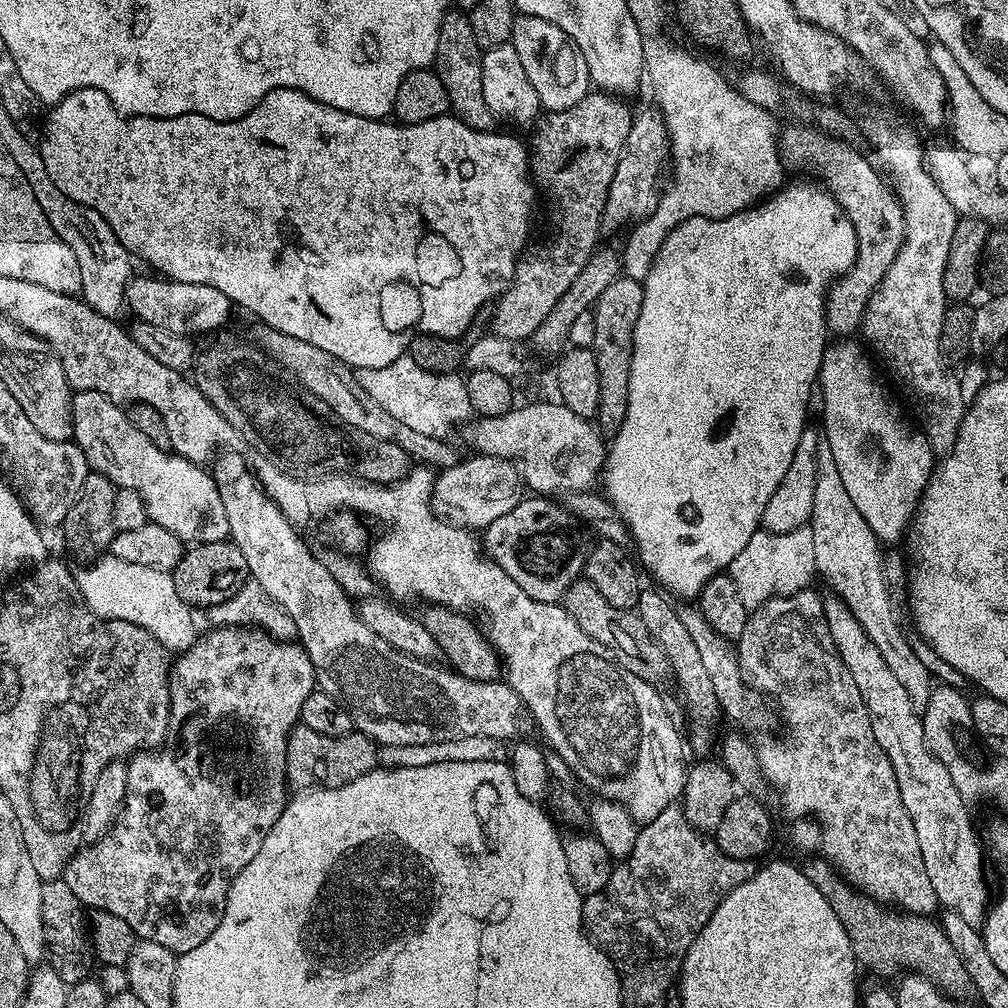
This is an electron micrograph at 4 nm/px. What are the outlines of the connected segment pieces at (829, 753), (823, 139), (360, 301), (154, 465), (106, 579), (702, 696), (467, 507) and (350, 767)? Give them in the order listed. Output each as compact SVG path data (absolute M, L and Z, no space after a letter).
M813 590L794 592L791 595L773 596L761 608L755 609L746 622L746 630L742 630L738 641L740 668L745 680L757 693L774 699L780 703L780 712L784 715L784 728L788 733L777 740L764 740L755 745L758 762L764 771L765 781L780 791L780 800L792 818L811 817L821 828L819 851L823 859L829 860L837 872L848 880L859 891L864 892L873 900L897 909L910 912L914 916L927 916L935 913L938 901L934 894L934 886L930 886L930 878L926 875L926 866L922 862L922 849L918 846L918 834L914 834L914 822L910 822L910 814L906 814L906 806L902 806L902 794L898 794L898 782L894 778L894 766L890 766L890 758L886 758L886 750L878 746L878 738L874 738L874 730L870 726L868 711L864 705L858 686L854 686L854 678L850 678L850 670L842 662L838 650L834 646L834 638L830 634L830 626L824 617L824 601L821 593Z
M815 126L807 127L788 128L785 132L783 129L779 133L780 158L785 169L792 171L793 168L794 171L800 172L796 174L811 174L819 178L846 210L856 231L858 254L854 266L828 289L826 301L829 333L848 338L853 335L855 328L857 331L863 325L866 306L882 282L886 270L890 270L904 242L904 208L893 189L886 182L884 185L867 158L858 149L851 148L847 139L821 132Z
M97 88L74 90L70 94L66 94L66 98L62 98L57 104L51 105L49 112L52 113L49 114L48 121L44 124L44 137L38 140L38 147L42 154L42 162L46 162L46 170L50 173L54 186L58 186L58 190L62 190L62 194L66 194L74 202L78 202L90 210L98 210L98 214L102 214L102 218L110 226L110 230L114 230L114 234L122 242L122 246L128 249L133 257L139 258L141 256L146 263L153 264L160 271L157 273L163 274L169 280L214 286L218 290L222 290L222 294L226 294L226 298L232 301L237 309L245 308L246 311L253 312L260 319L259 323L263 327L273 328L282 334L290 334L290 338L298 338L302 342L311 342L312 345L320 347L321 350L326 350L326 354L334 354L334 358L338 358L353 370L390 366L390 362L394 362L399 356L407 353L410 342L418 333L429 336L444 336L448 340L463 337L465 335L463 332L471 326L472 319L479 314L480 307L487 300L492 302L504 295L504 291L508 289L514 278L516 265L520 263L522 253L529 247L528 231L532 228L532 203L536 200L536 192L538 196L537 185L530 175L529 145L525 141L524 145L518 137L507 136L504 132L471 128L469 124L463 124L454 114L430 118L426 122L418 122L417 124L401 124L399 122L388 124L387 119L371 120L354 114L346 114L346 110L334 110L334 106L326 106L322 102L310 98L304 92L299 92L293 88L274 89L270 94L266 94L261 98L260 104L253 112L247 112L246 115L237 120L211 120L202 114L182 114L174 118L125 116L124 113L116 109L114 102L110 102L110 98L106 94L102 94L102 90Z
M77 391L72 408L72 440L86 454L89 469L104 473L117 488L138 490L151 523L166 526L170 534L189 545L229 539L226 506L222 506L220 491L209 471L203 472L199 463L172 450L154 446L130 422L127 411L102 393Z
M110 554L101 555L89 564L92 564L89 568L77 571L75 578L80 599L93 614L103 620L121 620L142 626L142 630L154 634L154 638L158 638L158 642L162 642L162 646L172 654L185 652L196 641L198 629L192 617L193 609L178 598L171 572L138 566L135 562L122 562L122 558Z
M641 587L640 597L636 603L635 611L639 613L642 622L645 623L646 630L653 639L663 645L665 654L668 655L671 664L671 675L676 678L676 684L680 687L680 692L686 700L688 710L688 724L692 727L692 740L690 736L690 748L697 752L697 757L704 758L717 743L716 723L722 720L722 711L718 698L715 696L714 685L710 680L709 671L705 669L705 663L698 652L698 646L694 644L693 638L686 630L685 623L681 621L676 613L677 605L671 604L659 587Z
M472 454L469 460L461 459L454 466L443 469L439 473L432 491L432 508L436 511L437 516L449 520L452 524L457 524L459 528L483 530L490 526L490 522L502 518L502 514L510 514L510 510L518 506L525 492L526 488L522 483L519 467L513 461L503 460L501 456Z
M297 723L288 736L288 764L286 780L289 785L297 784L300 790L314 787L337 788L349 784L360 776L373 771L378 764L378 745L375 740L355 730L344 736L327 736L310 730L310 726Z

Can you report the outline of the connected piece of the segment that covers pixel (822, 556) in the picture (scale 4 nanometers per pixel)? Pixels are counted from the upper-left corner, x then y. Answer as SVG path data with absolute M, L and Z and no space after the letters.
M826 444L819 448L814 507L808 527L813 531L817 573L828 580L835 595L839 596L858 619L864 632L886 660L887 666L897 675L898 682L905 687L916 709L922 710L929 702L932 675L913 652L911 639L904 638L886 584L879 540L858 511L858 506L854 505L850 493L846 491L834 456Z

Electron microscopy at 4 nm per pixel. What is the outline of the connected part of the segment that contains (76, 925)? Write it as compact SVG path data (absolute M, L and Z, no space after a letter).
M62 878L43 881L42 890L42 926L45 930L46 956L52 967L62 978L65 986L89 979L88 972L94 965L92 941L86 931L86 909L80 899L70 890Z

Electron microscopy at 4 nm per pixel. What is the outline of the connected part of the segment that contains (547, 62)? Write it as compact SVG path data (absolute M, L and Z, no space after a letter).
M517 15L512 31L511 44L518 50L518 59L530 78L530 86L540 99L541 109L545 113L570 110L590 91L586 58L578 50L576 43L554 22L546 18Z

